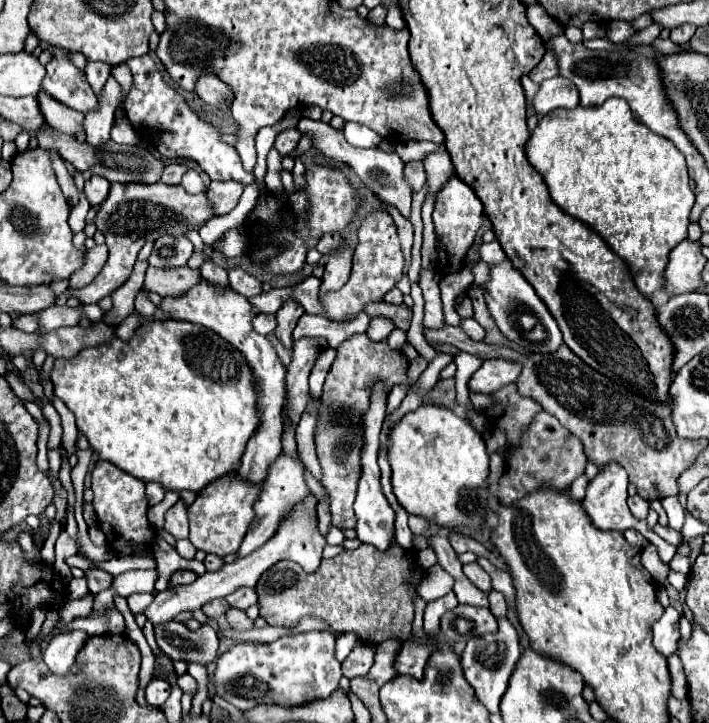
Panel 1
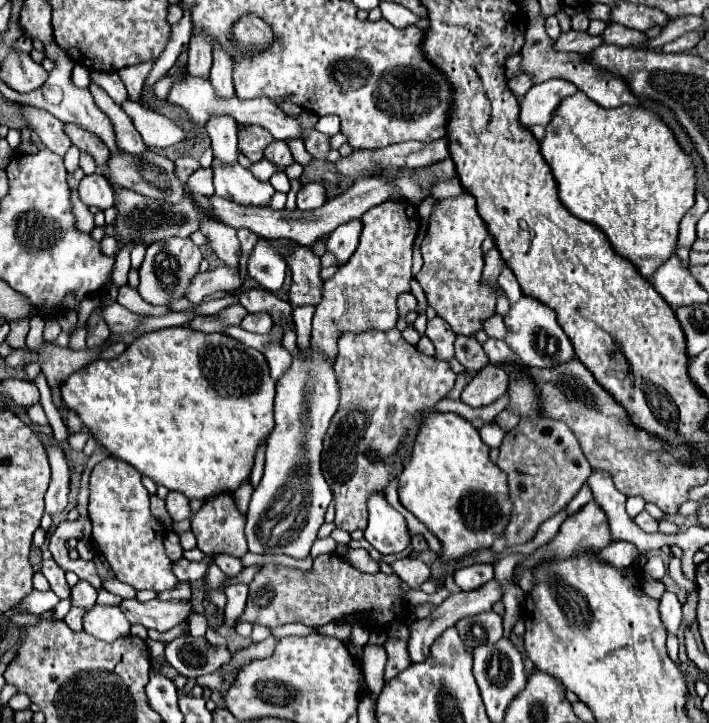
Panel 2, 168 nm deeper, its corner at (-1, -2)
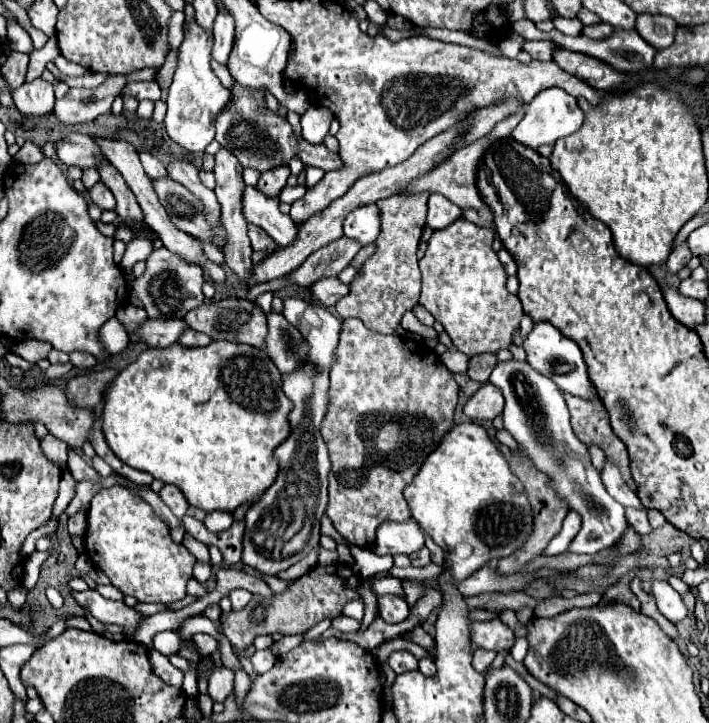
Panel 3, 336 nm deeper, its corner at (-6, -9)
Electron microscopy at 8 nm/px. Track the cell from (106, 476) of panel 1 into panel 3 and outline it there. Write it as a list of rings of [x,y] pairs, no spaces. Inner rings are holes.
[[[113,485],[99,491],[87,511],[85,551],[89,559],[105,571],[111,585],[143,603],[173,603],[187,595],[187,581],[195,557],[169,537],[169,527],[153,513],[151,505],[127,487]]]

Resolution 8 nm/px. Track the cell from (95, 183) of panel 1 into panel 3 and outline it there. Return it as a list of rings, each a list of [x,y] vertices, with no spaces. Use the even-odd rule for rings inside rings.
[[[101,181],[89,189],[89,197],[91,197],[91,201],[97,207],[101,207],[105,211],[113,211],[115,209],[115,197],[113,197],[113,193]]]

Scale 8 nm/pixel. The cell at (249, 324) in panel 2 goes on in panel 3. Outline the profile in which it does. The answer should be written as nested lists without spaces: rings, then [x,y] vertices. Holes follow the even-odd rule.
[[[223,299],[213,301],[211,305],[201,305],[193,311],[189,311],[183,319],[191,329],[207,333],[211,339],[225,339],[233,343],[245,343],[251,347],[263,347],[267,337],[267,317],[265,313],[247,299]]]

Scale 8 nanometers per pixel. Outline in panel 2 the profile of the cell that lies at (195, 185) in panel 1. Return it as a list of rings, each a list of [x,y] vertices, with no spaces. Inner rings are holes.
[[[200,168],[196,170],[190,178],[188,178],[188,188],[204,194],[204,196],[212,196],[214,194],[214,184],[212,184],[212,168]]]

